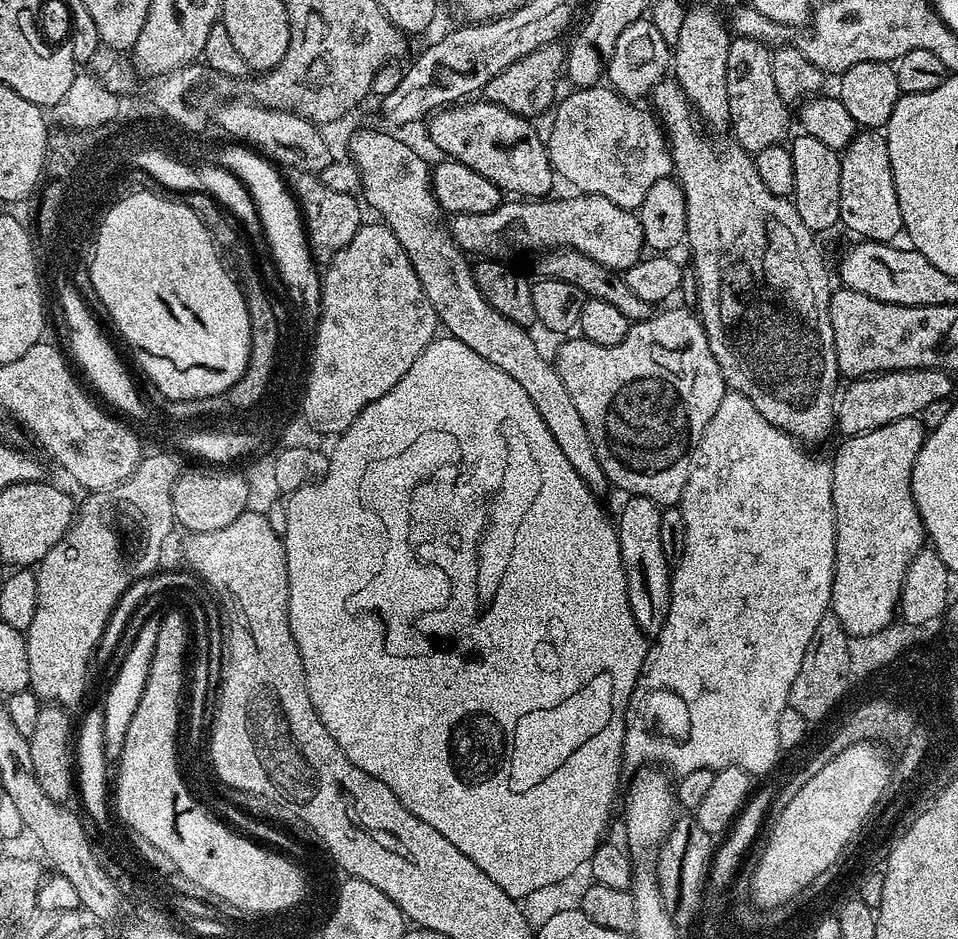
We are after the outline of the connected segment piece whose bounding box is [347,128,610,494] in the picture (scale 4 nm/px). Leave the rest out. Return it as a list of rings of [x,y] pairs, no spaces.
[[[372,128],[354,133],[348,140],[348,152],[352,163],[360,171],[363,203],[367,207],[369,204],[380,215],[377,217],[388,225],[394,238],[398,238],[402,250],[406,250],[418,274],[418,282],[422,282],[422,290],[426,298],[430,298],[430,306],[434,306],[439,327],[462,342],[462,346],[470,346],[474,354],[486,358],[490,366],[498,366],[498,370],[510,374],[510,378],[526,390],[538,414],[542,414],[542,422],[546,422],[550,434],[554,434],[554,442],[558,442],[562,454],[566,454],[566,462],[574,466],[578,478],[582,478],[592,492],[603,494],[609,491],[610,485],[598,462],[594,442],[590,442],[590,430],[586,430],[586,422],[582,422],[566,385],[562,383],[562,378],[558,378],[555,363],[540,353],[529,329],[510,322],[510,318],[498,314],[498,310],[486,302],[476,281],[473,265],[468,265],[469,257],[452,241],[451,231],[447,227],[442,228],[442,209],[432,192],[430,164],[406,141],[388,132],[375,132]]]

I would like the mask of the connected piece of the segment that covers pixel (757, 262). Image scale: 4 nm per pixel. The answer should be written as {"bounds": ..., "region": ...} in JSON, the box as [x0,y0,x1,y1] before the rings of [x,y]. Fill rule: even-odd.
{"bounds":[650,78,841,446],"region":[[[675,78],[658,81],[650,93],[651,100],[653,104],[651,107],[663,127],[664,135],[668,138],[668,151],[672,153],[674,179],[680,185],[682,194],[686,198],[686,230],[688,231],[686,248],[692,251],[693,269],[691,268],[691,271],[696,278],[695,301],[698,305],[700,304],[700,308],[698,307],[700,322],[710,342],[710,354],[714,354],[714,362],[718,362],[718,370],[722,370],[724,383],[731,391],[741,392],[746,398],[750,398],[750,402],[754,402],[754,410],[758,410],[758,414],[762,414],[762,418],[766,418],[770,426],[778,426],[778,430],[790,434],[797,442],[805,446],[820,444],[831,432],[834,432],[838,399],[836,380],[841,379],[841,374],[838,370],[838,358],[834,346],[834,326],[830,326],[828,313],[834,288],[833,285],[828,285],[828,268],[824,265],[824,256],[820,253],[819,246],[816,245],[817,237],[806,226],[806,222],[798,218],[795,203],[788,196],[774,194],[770,186],[762,182],[762,174],[758,174],[758,166],[753,153],[747,152],[742,145],[736,143],[735,139],[716,141],[700,133],[701,125],[694,115],[693,106]]]}

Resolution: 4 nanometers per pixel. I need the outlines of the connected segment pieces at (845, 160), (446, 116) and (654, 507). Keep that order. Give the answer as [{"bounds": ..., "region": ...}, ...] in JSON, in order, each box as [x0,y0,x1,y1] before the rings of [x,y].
[{"bounds":[840,130,904,242],"region":[[[860,130],[857,131],[856,137],[850,141],[848,144],[848,147],[844,149],[841,157],[840,157],[840,169],[842,170],[842,198],[840,199],[840,224],[843,225],[843,227],[848,227],[850,231],[853,232],[854,235],[853,237],[856,238],[863,238],[865,240],[878,240],[881,242],[892,242],[895,241],[897,238],[895,237],[896,235],[901,235],[901,233],[904,232],[904,223],[902,222],[902,206],[898,206],[898,190],[894,190],[894,174],[890,170],[890,150],[888,149],[888,141],[885,139],[883,135],[879,131],[876,130]]]},{"bounds":[427,98,554,198],"region":[[[476,98],[471,102],[454,103],[442,107],[427,117],[428,136],[438,151],[445,157],[470,166],[482,178],[490,178],[500,188],[501,193],[515,194],[520,198],[544,198],[549,195],[554,181],[552,164],[548,161],[548,150],[542,136],[532,129],[533,121],[517,113],[492,104],[485,98]]]},{"bounds":[616,496,672,638],"region":[[[628,496],[625,504],[620,508],[620,520],[616,524],[616,533],[620,539],[620,553],[622,554],[622,566],[626,570],[626,590],[630,598],[630,610],[634,614],[634,622],[649,638],[654,638],[662,630],[666,622],[666,614],[670,614],[670,594],[672,593],[672,574],[661,541],[661,505],[655,504],[645,496]]]}]

